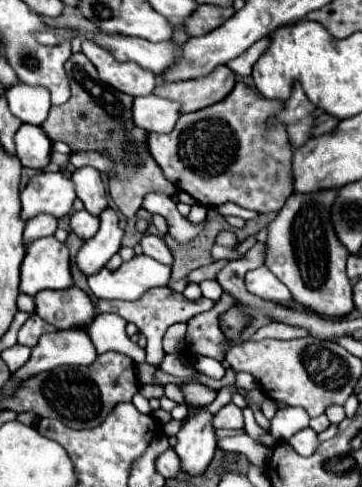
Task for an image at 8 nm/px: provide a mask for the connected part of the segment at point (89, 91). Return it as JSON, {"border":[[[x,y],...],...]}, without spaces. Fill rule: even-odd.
{"border":[[[82,52],[72,54],[68,62],[64,64],[64,68],[66,68],[66,76],[72,88],[72,96],[66,104],[50,108],[50,114],[46,122],[42,124],[48,138],[66,142],[74,152],[110,150],[108,154],[114,158],[116,168],[118,168],[118,178],[110,182],[110,196],[116,202],[116,208],[126,218],[132,218],[136,214],[136,210],[142,206],[142,200],[148,192],[164,192],[168,196],[174,196],[178,192],[176,186],[162,176],[160,168],[148,154],[148,148],[144,144],[144,138],[148,132],[138,128],[132,122],[130,108],[132,108],[134,98],[104,84],[96,74],[94,64],[88,62]]]}

